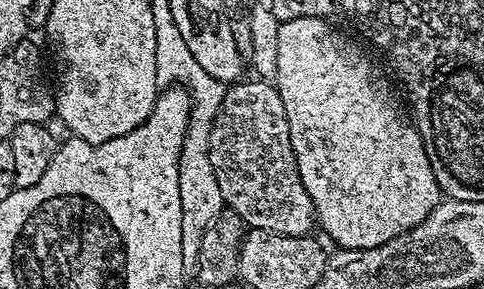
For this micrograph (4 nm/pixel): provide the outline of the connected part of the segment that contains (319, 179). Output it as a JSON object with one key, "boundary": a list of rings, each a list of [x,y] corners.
{"boundary":[[[297,17],[293,21],[285,21],[279,24],[277,33],[277,73],[273,85],[279,91],[281,105],[285,105],[285,117],[289,121],[289,137],[295,154],[295,164],[301,177],[301,185],[305,185],[305,193],[313,201],[315,218],[318,226],[335,242],[336,248],[344,251],[356,251],[357,249],[373,249],[385,245],[385,241],[393,241],[393,237],[401,237],[407,231],[411,231],[425,217],[431,215],[431,211],[441,201],[441,192],[437,185],[437,177],[433,177],[433,165],[425,153],[423,139],[419,135],[412,120],[405,114],[404,108],[399,108],[391,87],[379,76],[377,68],[371,64],[371,59],[351,39],[346,39],[338,26],[332,25],[325,19],[313,17]]]}

